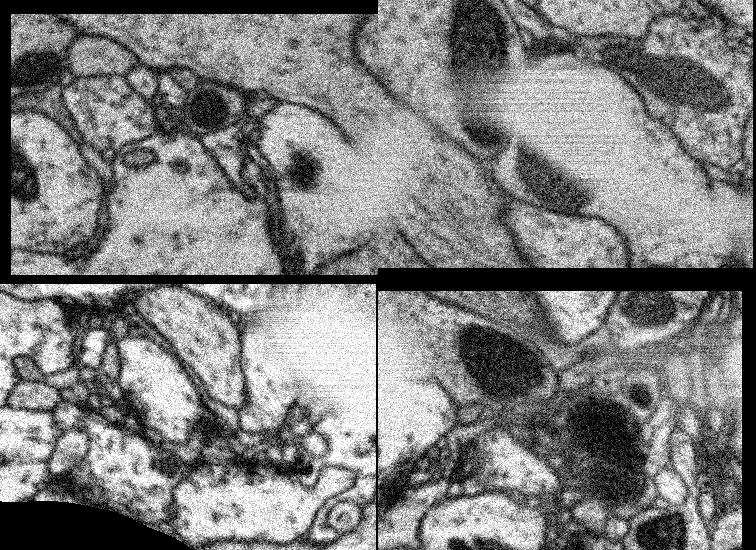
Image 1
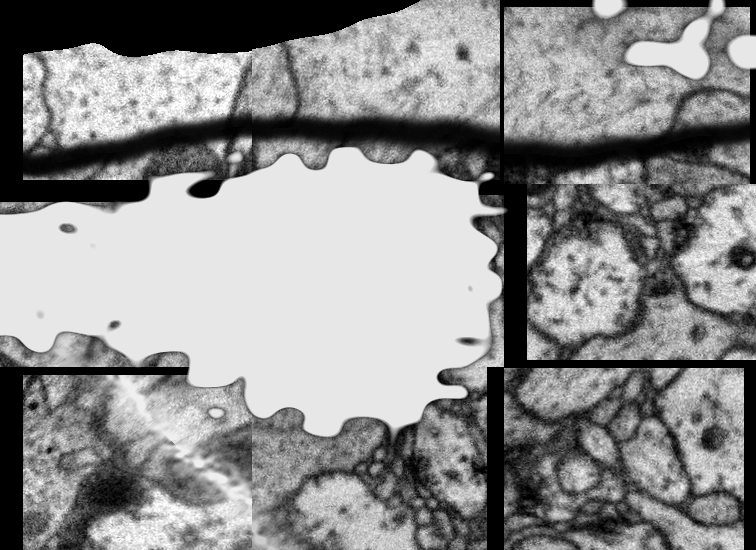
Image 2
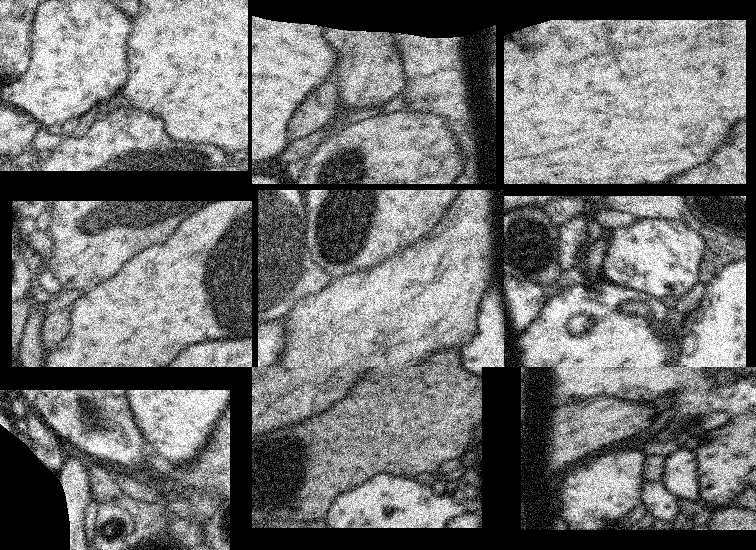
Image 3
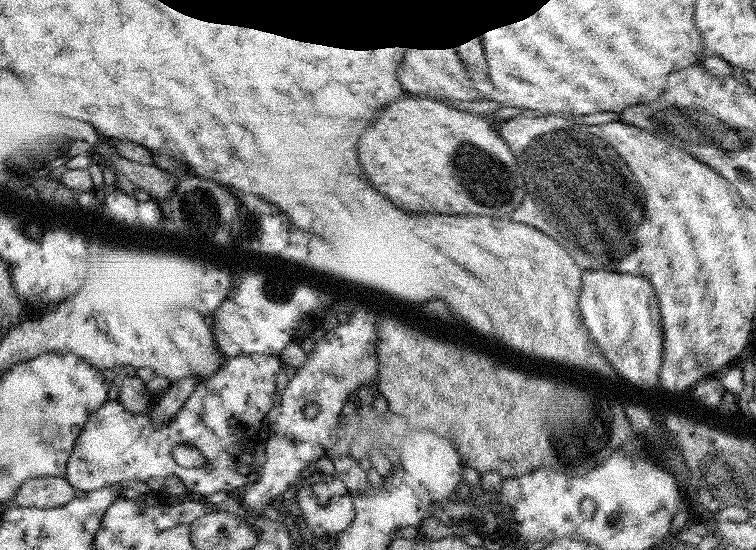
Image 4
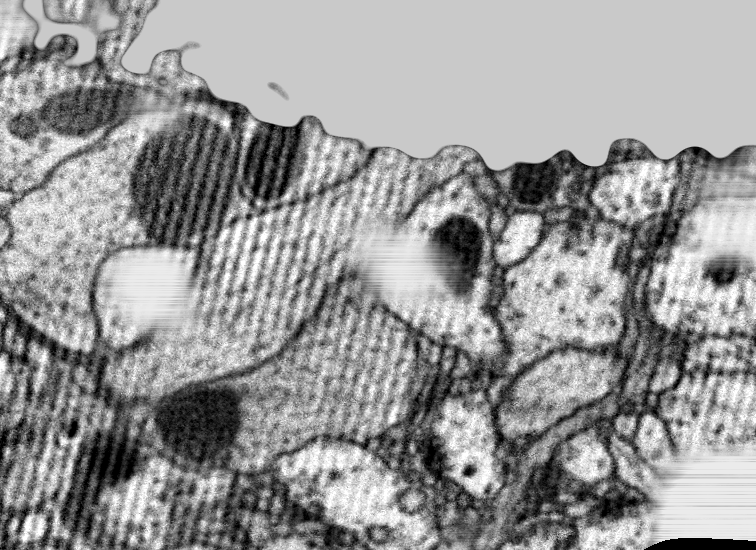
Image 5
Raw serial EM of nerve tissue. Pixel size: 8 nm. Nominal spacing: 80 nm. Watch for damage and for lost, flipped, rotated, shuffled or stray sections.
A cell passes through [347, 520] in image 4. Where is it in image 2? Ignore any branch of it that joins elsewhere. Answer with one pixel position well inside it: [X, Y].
[439, 536]

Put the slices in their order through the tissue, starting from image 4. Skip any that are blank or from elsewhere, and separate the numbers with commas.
4, 2, 5, 3, 1

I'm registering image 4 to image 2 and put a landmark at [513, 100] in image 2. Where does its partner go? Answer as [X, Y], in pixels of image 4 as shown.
[186, 66]

